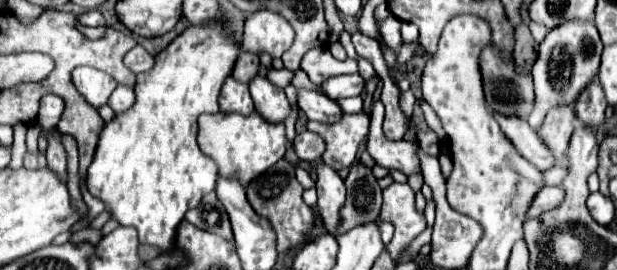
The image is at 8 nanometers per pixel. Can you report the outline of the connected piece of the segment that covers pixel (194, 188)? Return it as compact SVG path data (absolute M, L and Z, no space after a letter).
M213 17L203 25L189 25L155 55L153 69L137 75L135 103L127 111L115 113L115 117L103 125L93 163L89 165L87 189L105 203L121 225L135 227L141 243L171 251L177 225L183 221L185 213L193 209L205 193L215 189L217 165L207 159L197 145L197 117L201 113L219 111L219 91L233 71L239 49L241 45L231 37L231 31L221 17Z

